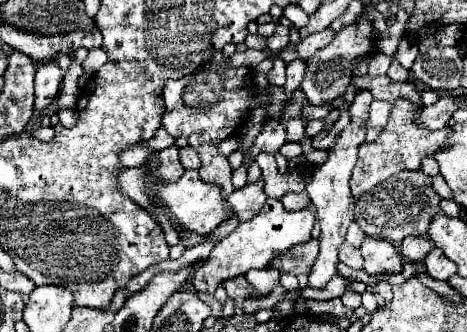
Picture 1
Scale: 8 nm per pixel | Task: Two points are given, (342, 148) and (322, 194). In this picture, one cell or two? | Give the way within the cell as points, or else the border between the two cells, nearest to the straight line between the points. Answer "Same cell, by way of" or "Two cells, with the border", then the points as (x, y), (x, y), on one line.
Same cell, by way of (327, 171)

